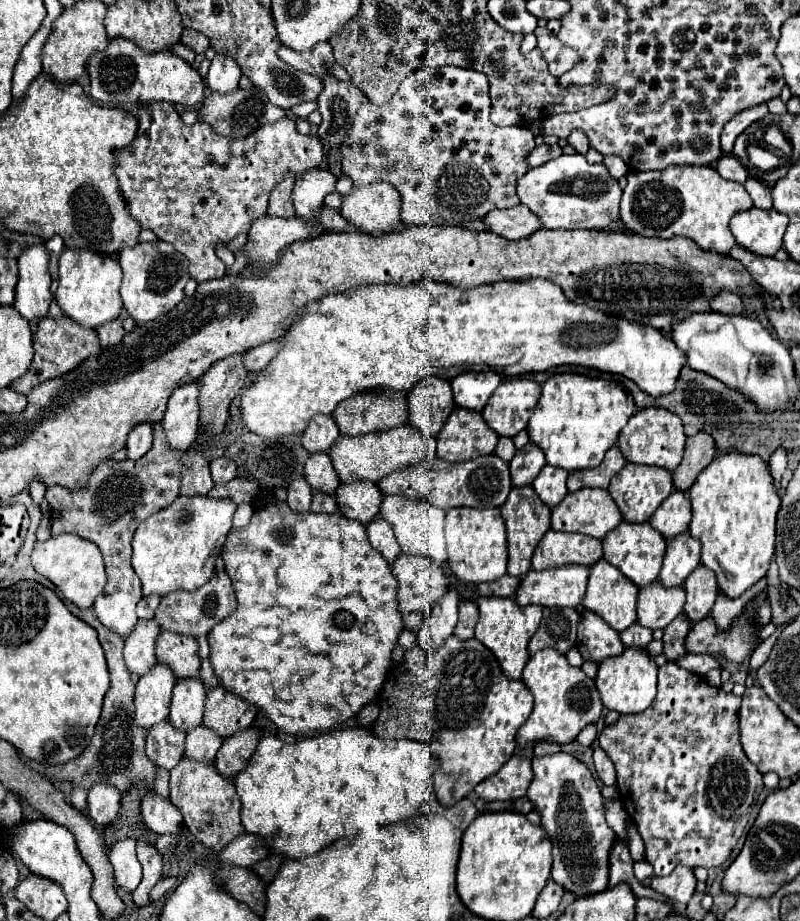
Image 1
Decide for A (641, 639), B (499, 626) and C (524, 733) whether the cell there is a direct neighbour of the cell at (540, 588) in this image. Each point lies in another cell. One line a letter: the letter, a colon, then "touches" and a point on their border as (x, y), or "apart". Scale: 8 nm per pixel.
A: apart
B: touches (527, 605)
C: apart

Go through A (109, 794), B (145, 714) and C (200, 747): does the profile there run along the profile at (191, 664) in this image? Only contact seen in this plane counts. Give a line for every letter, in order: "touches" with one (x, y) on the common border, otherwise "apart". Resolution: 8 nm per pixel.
A: apart
B: touches (168, 669)
C: apart

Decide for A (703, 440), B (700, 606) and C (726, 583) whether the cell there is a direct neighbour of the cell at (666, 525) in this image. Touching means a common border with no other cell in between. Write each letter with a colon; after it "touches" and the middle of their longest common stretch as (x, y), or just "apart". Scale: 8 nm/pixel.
A: touches (680, 490)
B: apart
C: touches (691, 512)

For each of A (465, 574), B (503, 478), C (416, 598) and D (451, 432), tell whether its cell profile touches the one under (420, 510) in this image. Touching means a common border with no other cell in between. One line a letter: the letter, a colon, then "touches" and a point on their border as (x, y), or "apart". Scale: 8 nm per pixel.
A: touches (444, 537)
B: touches (417, 498)
C: touches (420, 556)
D: apart

